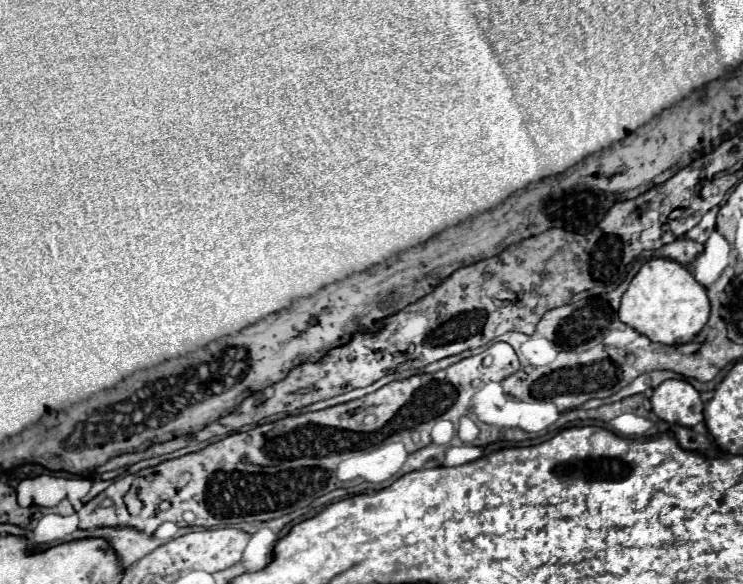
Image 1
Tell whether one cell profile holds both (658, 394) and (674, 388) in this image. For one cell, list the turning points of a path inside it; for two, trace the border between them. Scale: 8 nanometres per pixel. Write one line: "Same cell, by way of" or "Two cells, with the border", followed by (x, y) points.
Same cell, by way of (662, 390)

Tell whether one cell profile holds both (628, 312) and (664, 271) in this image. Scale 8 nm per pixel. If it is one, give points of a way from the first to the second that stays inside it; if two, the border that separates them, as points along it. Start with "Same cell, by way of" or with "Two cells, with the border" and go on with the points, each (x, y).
Same cell, by way of (647, 307)

